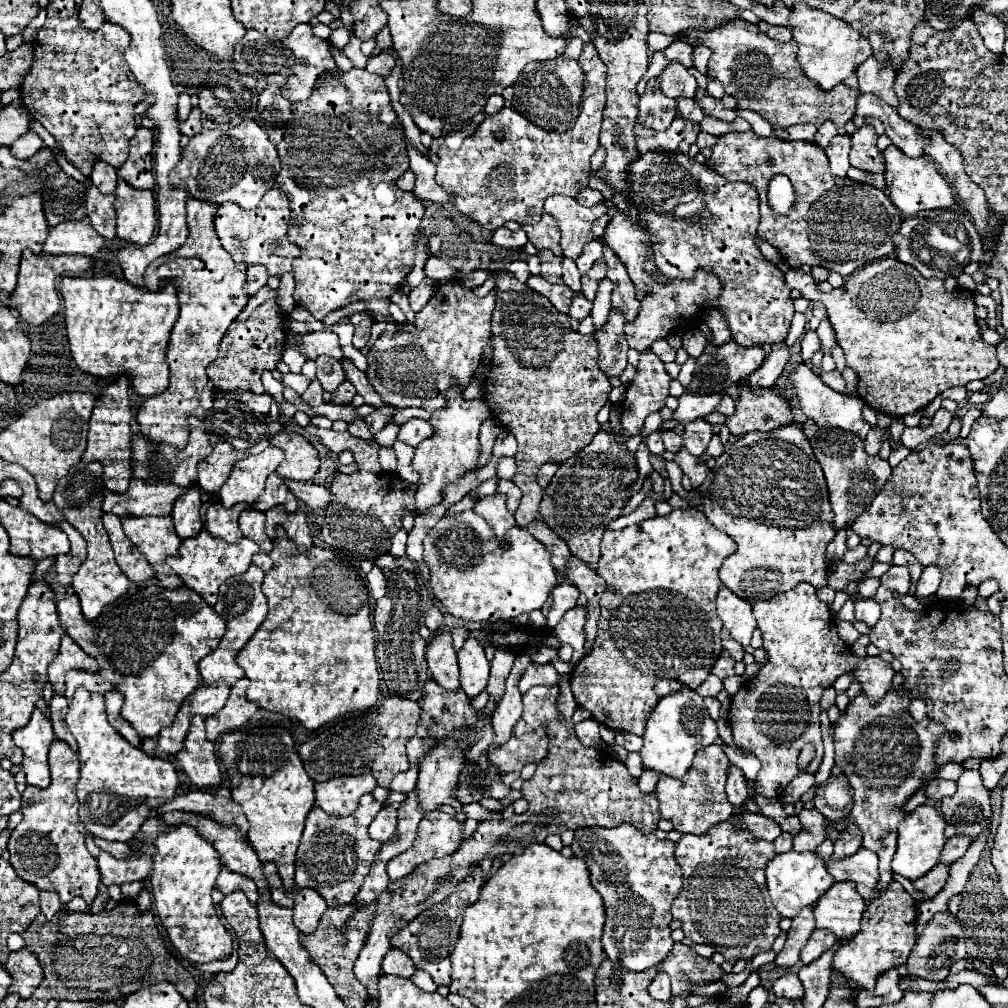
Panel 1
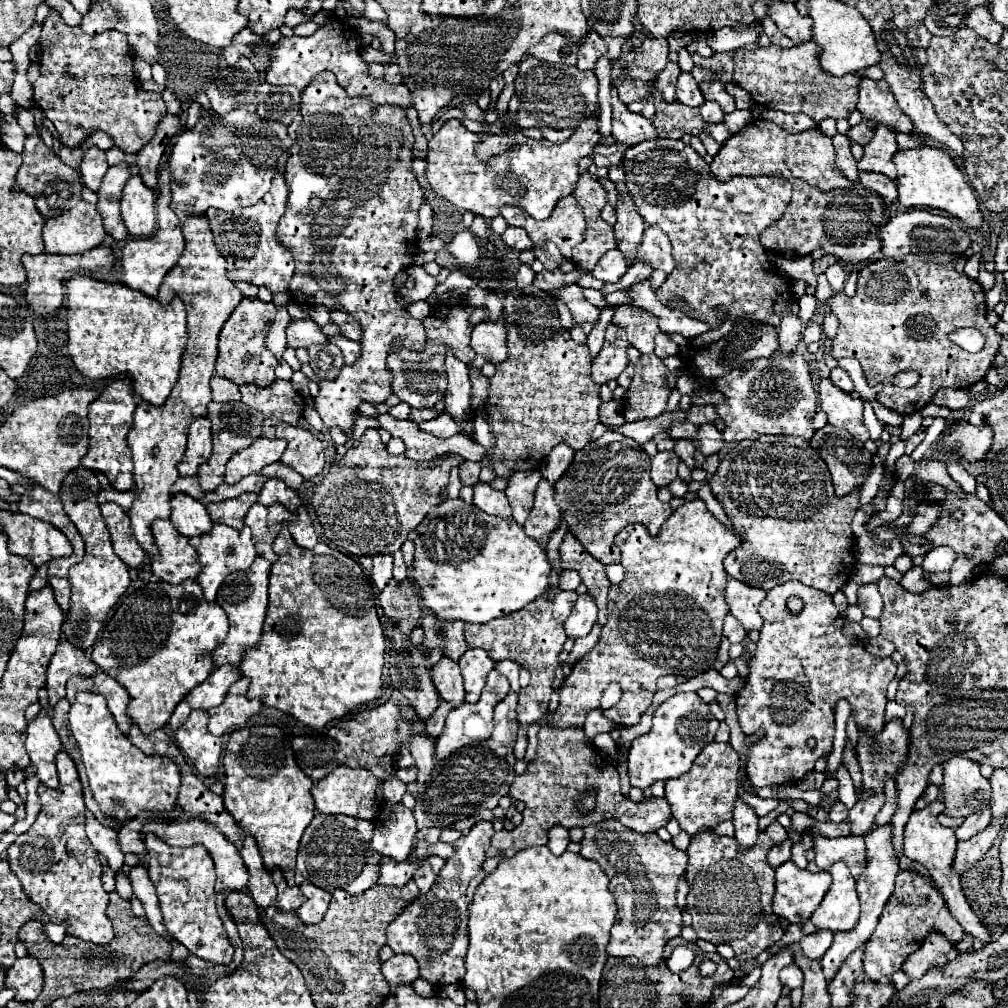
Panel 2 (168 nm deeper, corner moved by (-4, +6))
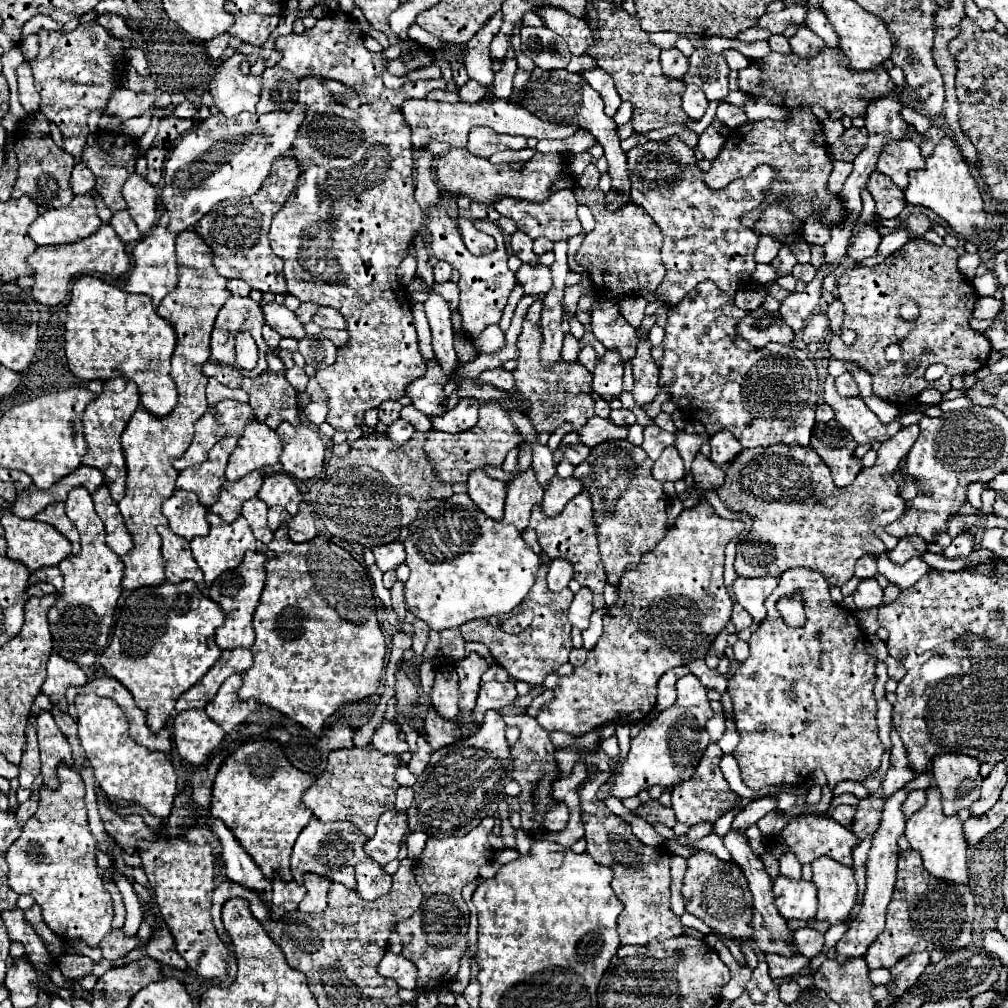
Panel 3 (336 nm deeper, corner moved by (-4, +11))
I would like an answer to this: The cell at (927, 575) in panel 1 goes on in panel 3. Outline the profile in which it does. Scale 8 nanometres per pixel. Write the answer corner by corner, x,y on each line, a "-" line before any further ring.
960,533
946,549
944,549
944,557
956,559
956,557
968,557
974,551
974,535
972,533

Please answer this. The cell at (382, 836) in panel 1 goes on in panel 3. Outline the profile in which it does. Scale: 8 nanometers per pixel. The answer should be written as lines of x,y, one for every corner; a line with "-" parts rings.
388,811
380,817
376,835
364,845
364,851
378,865
386,865
398,857
402,841
406,837
408,817
404,811

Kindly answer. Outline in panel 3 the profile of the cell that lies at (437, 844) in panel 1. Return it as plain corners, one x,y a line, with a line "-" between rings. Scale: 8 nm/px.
364,861
356,865
356,893
364,901
374,901
388,893
388,887
392,885
392,877
382,871
382,867
376,861

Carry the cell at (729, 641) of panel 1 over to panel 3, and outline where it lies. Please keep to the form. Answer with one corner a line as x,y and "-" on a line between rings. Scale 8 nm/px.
734,605
734,613
732,613
732,623
736,625
736,631
742,631
742,629
746,629
746,627
750,627
754,621
752,621
752,617
750,617
750,613
742,607
742,605

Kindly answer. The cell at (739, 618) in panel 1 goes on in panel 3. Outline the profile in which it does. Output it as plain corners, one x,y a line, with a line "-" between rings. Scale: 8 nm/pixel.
738,577
734,581
734,593
738,603
752,615
756,623
764,621
766,617
764,601
770,597
776,585
778,585
778,577
758,577
758,579

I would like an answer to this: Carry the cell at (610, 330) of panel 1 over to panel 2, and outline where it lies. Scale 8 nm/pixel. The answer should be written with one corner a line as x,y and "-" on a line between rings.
610,324
606,330
604,346
592,360
592,380
596,384
606,384
608,380
620,376
620,372
630,364
626,356
628,346
630,342
624,334
624,328
618,324

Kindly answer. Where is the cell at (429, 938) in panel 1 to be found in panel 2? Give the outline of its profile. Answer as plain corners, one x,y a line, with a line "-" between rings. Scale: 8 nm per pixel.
476,822
468,834
454,842
456,852
446,860
438,874
438,880
428,894
418,896
394,922
388,924
386,944
394,952
412,954
420,964
420,976
434,986
460,984
464,978
464,956
468,948
468,898
466,888
470,880
480,872
486,860
486,850
494,834
492,822

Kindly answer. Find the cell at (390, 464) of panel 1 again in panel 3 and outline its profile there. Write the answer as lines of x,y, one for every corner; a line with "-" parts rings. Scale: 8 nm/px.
398,419
398,421
394,421
390,427
388,427
388,437
394,441
394,443
398,443
398,445
404,445
412,435
414,435
414,429
412,429
412,425
406,421
406,419

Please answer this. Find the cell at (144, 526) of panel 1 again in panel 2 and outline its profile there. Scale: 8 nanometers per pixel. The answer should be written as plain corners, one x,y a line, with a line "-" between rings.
168,518
156,520
152,524
152,534
158,546
158,556
150,558
150,568
158,578
170,584
180,584
200,574
196,550
188,544
188,538
176,532

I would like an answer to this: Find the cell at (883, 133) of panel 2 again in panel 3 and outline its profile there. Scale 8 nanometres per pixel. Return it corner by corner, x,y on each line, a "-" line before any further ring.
898,139
884,147
878,159
878,171
888,175
898,189
908,187
908,173
914,169
924,169
926,159
920,153
920,147
910,139

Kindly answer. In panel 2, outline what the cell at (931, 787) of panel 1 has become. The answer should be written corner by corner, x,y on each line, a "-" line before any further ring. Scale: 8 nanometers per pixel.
930,784
926,790
924,790
924,794
922,794
922,798
916,802
916,806
914,808
926,808
930,802
934,802
934,800
938,800
938,794
940,794
940,788
936,786
936,784

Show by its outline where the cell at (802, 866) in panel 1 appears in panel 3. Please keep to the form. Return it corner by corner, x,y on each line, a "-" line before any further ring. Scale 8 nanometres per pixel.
778,877
774,881
774,903
780,915
788,919
814,919
816,915
816,887
810,881
790,881

